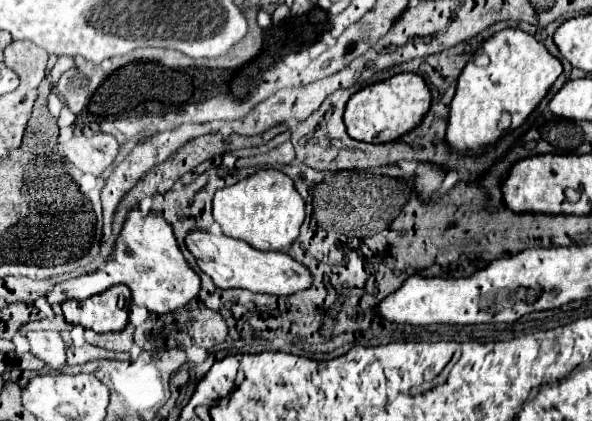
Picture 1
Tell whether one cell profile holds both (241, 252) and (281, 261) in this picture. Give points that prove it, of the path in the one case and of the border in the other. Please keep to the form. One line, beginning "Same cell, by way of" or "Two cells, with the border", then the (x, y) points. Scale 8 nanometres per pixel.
Same cell, by way of (261, 258)

